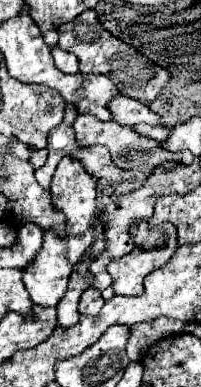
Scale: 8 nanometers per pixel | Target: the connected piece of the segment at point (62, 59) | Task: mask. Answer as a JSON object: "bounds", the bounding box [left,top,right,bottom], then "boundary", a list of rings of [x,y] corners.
{"bounds":[53,48,79,74],"boundary":[[[53,48],[53,58],[55,58],[55,64],[61,72],[65,74],[75,74],[79,71],[79,61],[77,57],[70,52],[65,52],[61,48]]]}

